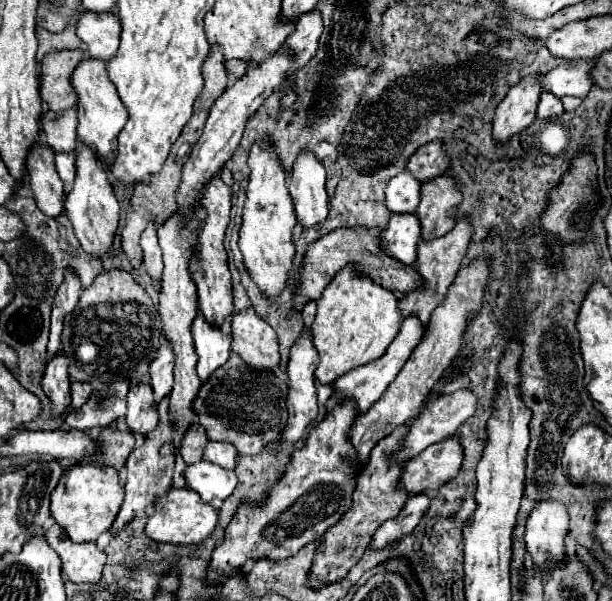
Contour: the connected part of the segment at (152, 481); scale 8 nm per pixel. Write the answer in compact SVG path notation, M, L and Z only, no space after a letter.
M165 396L159 404L159 424L155 430L151 430L145 436L143 446L135 448L131 456L127 458L127 482L125 482L125 500L121 504L121 510L113 522L113 534L123 530L123 526L135 516L135 512L141 512L149 506L155 506L155 498L159 494L165 494L171 488L171 478L173 478L173 456L175 456L175 430L169 418L169 398Z

